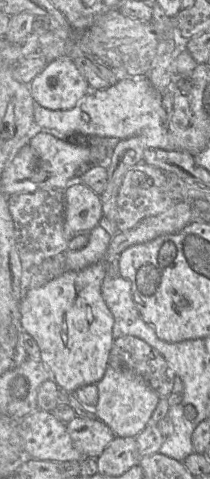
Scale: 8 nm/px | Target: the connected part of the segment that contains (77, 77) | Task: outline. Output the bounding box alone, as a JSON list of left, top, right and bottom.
[28,56,90,110]

